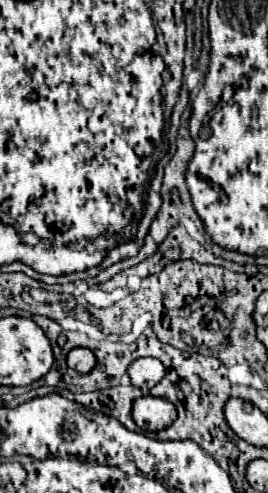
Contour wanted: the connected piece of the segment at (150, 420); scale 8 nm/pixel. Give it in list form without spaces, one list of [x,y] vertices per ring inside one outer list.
[[[140,396],[132,404],[132,418],[144,432],[158,432],[176,418],[176,408],[166,398]]]

